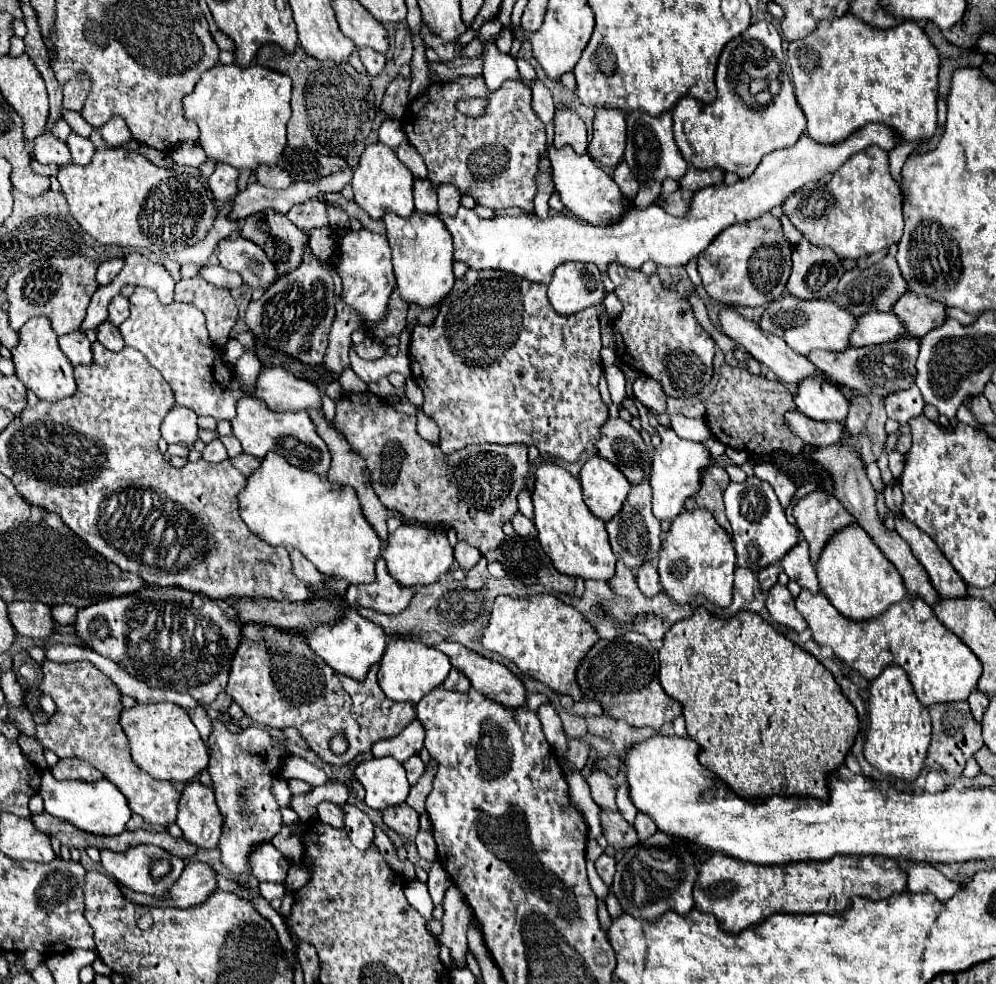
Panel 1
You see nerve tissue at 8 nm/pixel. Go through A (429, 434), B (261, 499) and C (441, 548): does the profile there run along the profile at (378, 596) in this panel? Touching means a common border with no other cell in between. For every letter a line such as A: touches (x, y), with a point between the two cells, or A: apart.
A: apart
B: touches (374, 574)
C: touches (391, 574)

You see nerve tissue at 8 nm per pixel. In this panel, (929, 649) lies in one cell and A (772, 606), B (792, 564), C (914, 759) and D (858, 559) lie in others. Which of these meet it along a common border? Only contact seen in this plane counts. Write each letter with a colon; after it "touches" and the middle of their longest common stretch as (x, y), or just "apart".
A: touches (800, 613)
B: touches (811, 591)
C: touches (909, 681)
D: touches (853, 619)

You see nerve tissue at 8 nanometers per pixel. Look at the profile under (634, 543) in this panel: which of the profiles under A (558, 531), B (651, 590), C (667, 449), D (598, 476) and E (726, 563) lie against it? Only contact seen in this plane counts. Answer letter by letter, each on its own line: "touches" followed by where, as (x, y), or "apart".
A: touches (609, 541)
B: touches (643, 565)
C: touches (651, 502)
D: touches (621, 506)
E: touches (660, 549)

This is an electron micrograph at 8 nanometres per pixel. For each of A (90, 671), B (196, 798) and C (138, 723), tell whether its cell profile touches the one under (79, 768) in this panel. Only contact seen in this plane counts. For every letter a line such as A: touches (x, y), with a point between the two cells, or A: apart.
A: touches (86, 761)
B: apart
C: apart

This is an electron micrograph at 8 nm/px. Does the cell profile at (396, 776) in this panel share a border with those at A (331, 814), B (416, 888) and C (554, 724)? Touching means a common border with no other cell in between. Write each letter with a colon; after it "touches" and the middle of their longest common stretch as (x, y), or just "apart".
A: apart
B: apart
C: apart

